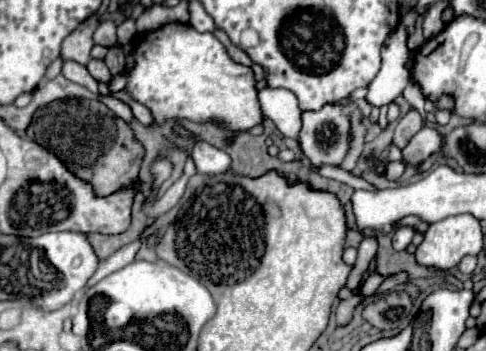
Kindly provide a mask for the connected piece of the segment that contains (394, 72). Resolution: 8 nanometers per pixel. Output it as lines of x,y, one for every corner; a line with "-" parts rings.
398,26
384,42
382,46
382,68
378,76
368,86
366,100
372,106
382,106
394,102
404,86
410,82
410,72
404,68
404,62
408,60
408,48
406,48
406,30
404,26

